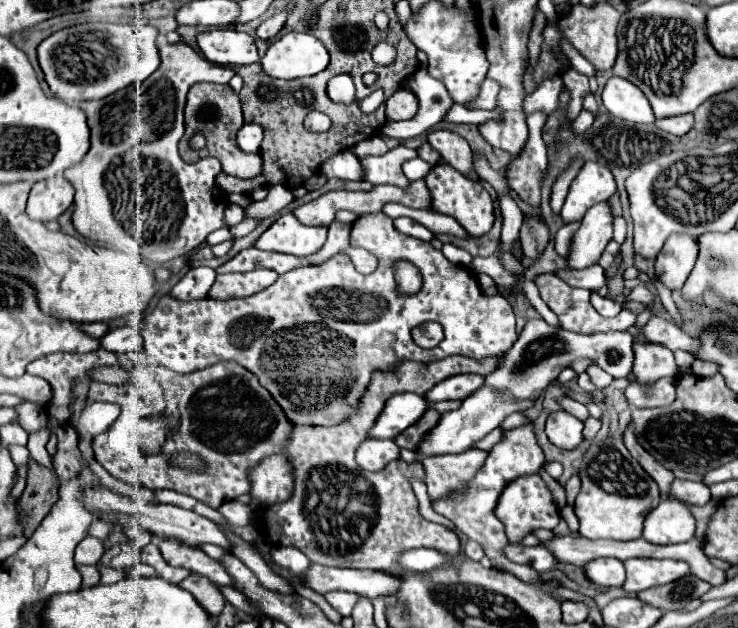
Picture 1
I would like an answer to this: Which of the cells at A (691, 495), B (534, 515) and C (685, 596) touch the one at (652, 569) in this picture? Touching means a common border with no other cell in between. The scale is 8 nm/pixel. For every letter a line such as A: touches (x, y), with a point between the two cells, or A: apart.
A: apart
B: apart
C: touches (664, 583)

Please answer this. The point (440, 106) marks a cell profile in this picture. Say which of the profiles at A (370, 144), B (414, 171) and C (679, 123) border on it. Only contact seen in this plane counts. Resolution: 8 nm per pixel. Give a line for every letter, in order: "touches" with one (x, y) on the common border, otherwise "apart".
A: touches (395, 138)
B: apart
C: apart

